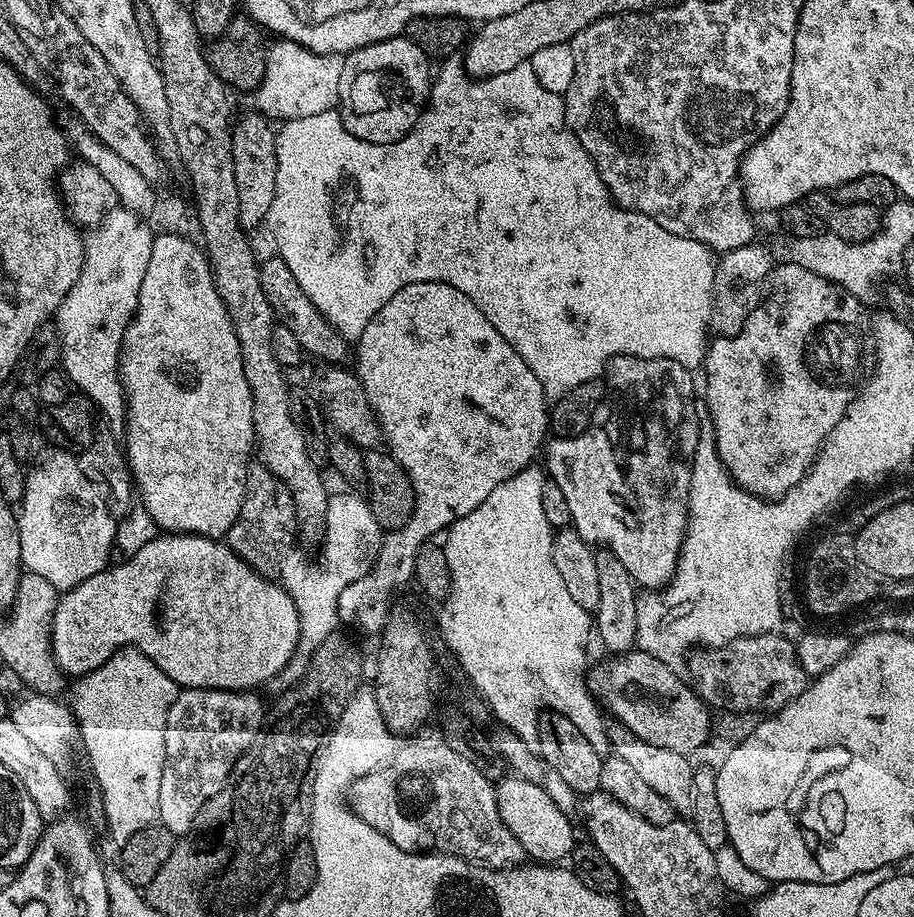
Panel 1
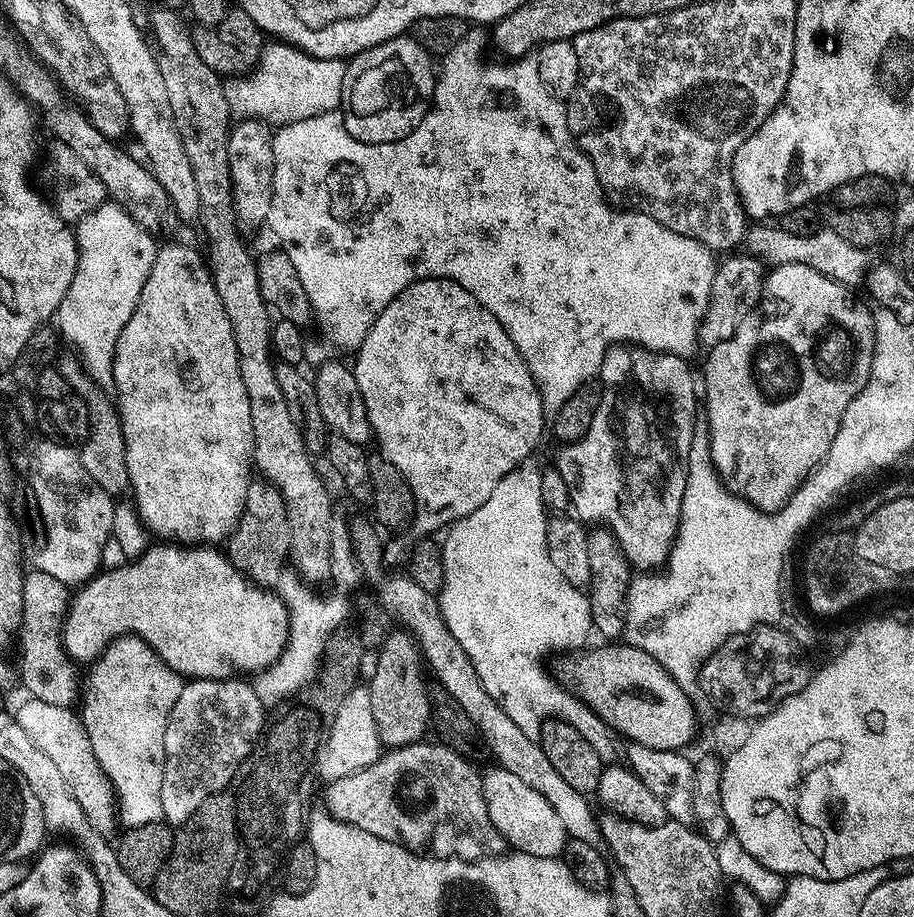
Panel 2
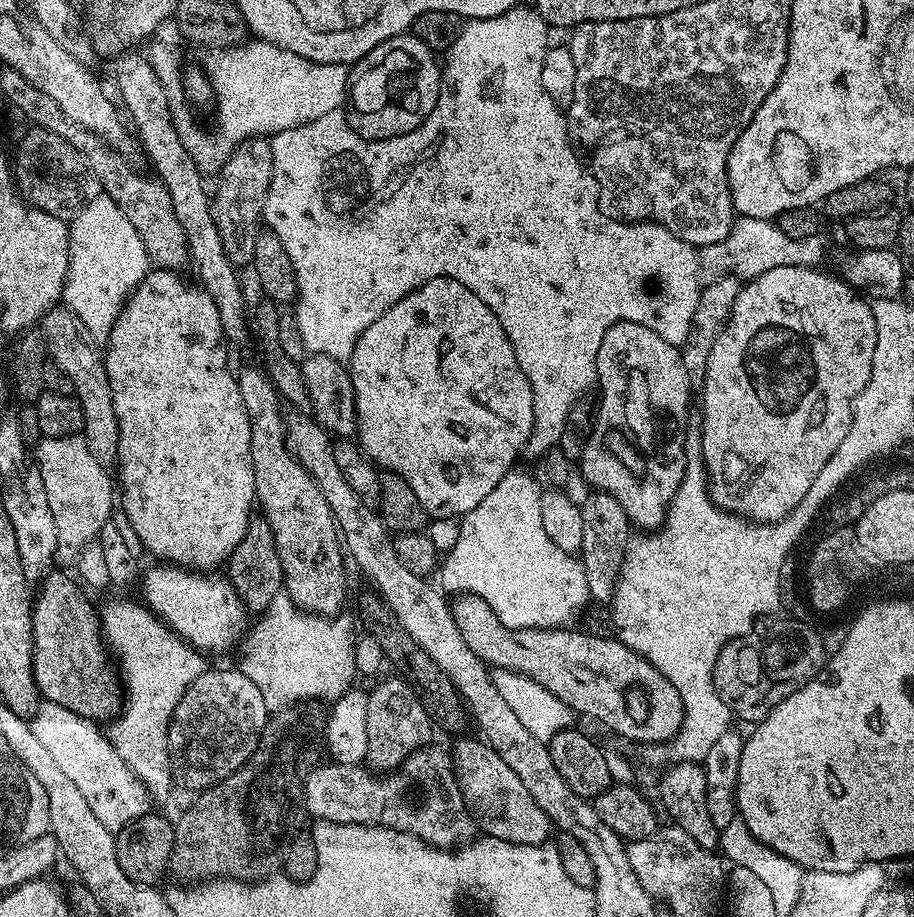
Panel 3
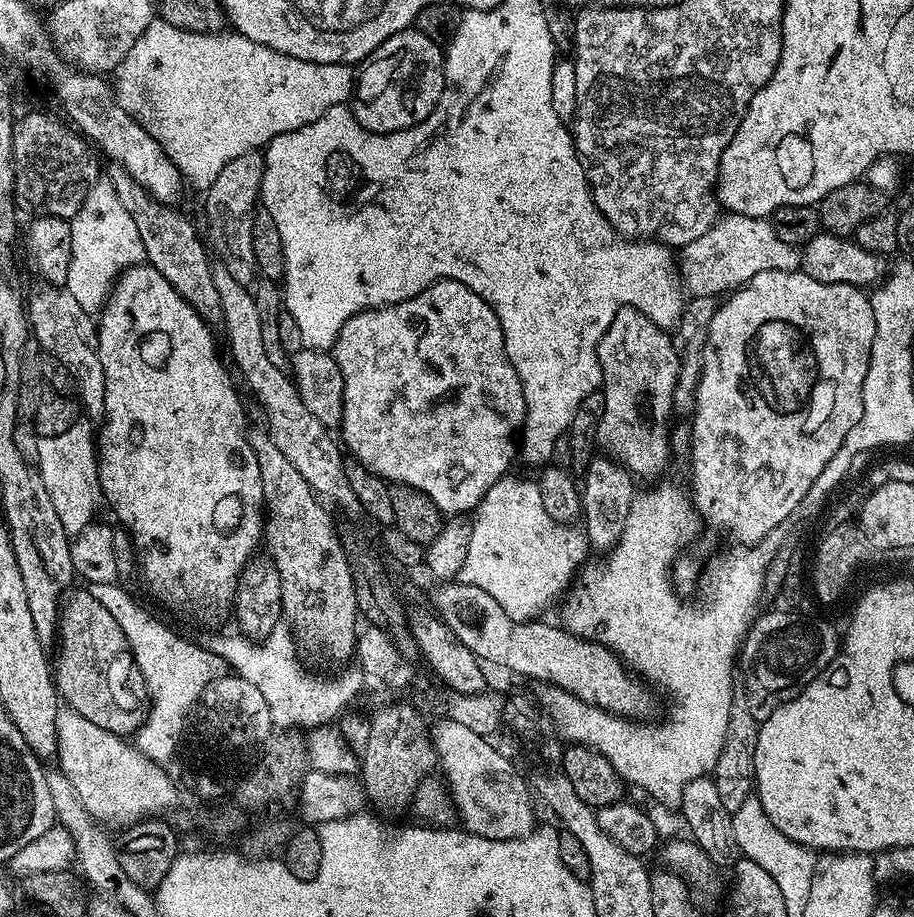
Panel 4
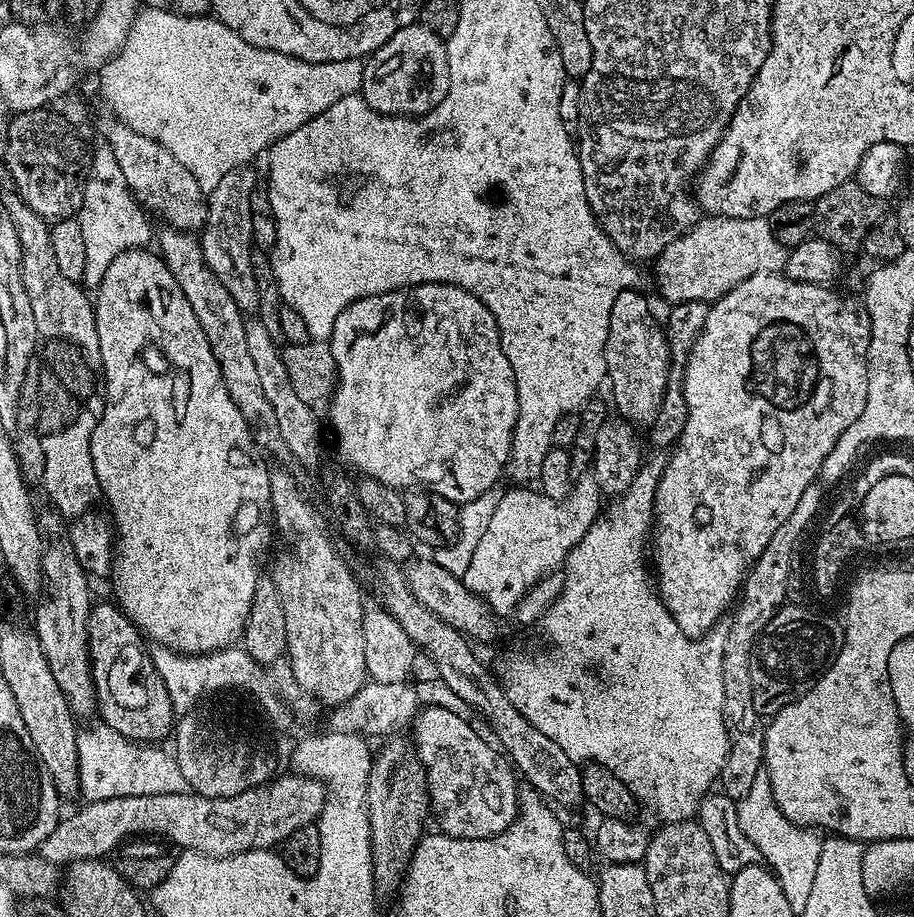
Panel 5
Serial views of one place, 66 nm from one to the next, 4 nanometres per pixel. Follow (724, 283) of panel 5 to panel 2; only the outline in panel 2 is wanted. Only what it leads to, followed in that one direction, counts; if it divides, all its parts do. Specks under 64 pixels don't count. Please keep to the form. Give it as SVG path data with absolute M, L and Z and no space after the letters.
M760 222L752 227L749 227L746 232L747 255L765 265L801 264L810 266L810 270L818 270L818 274L826 274L834 282L849 286L856 286L856 283L859 285L865 279L865 273L870 267L870 257L867 253L858 246L850 246L846 242L846 238L841 238L831 226L822 226L814 234L802 234L801 236L786 234L786 230L768 222Z

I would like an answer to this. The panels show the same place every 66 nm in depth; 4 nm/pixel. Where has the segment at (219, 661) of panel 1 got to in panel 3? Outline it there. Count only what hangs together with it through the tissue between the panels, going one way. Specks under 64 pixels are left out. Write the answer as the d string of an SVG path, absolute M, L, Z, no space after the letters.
M160 562L142 576L143 603L156 614L184 643L201 653L235 649L246 632L246 609L231 583L223 575L208 575L191 568Z

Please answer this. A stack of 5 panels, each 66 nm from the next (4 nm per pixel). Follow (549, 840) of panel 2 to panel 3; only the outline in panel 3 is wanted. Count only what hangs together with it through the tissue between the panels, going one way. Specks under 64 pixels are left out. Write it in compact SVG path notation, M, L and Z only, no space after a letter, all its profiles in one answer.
M475 739L460 740L456 745L451 745L450 751L464 801L468 803L468 808L472 811L479 831L485 837L511 844L545 843L554 832L554 825L550 817L542 810L542 806L538 806L538 802L534 802L534 798L530 798L530 790L526 790L526 786L522 786L522 778L518 778L518 774L514 774L514 770L510 770L510 766L506 766L506 762L502 762L500 755L489 744L485 744L483 739Z

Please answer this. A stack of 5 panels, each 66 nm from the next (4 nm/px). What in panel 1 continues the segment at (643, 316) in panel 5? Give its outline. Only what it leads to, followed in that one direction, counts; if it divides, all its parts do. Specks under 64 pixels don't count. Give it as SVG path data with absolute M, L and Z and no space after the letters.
M614 356L608 362L606 369L606 395L602 403L596 408L592 419L592 425L580 436L553 439L553 444L547 445L548 464L546 463L547 475L562 488L566 496L567 505L570 506L572 524L576 533L596 546L607 546L616 557L626 566L633 580L640 586L663 586L672 579L676 572L676 563L680 557L680 547L684 541L684 531L688 529L688 495L690 486L690 474L692 473L692 459L694 458L694 446L698 446L698 434L700 423L696 413L698 399L698 384L692 381L693 373L682 367L678 362L670 358L646 358L641 356Z

